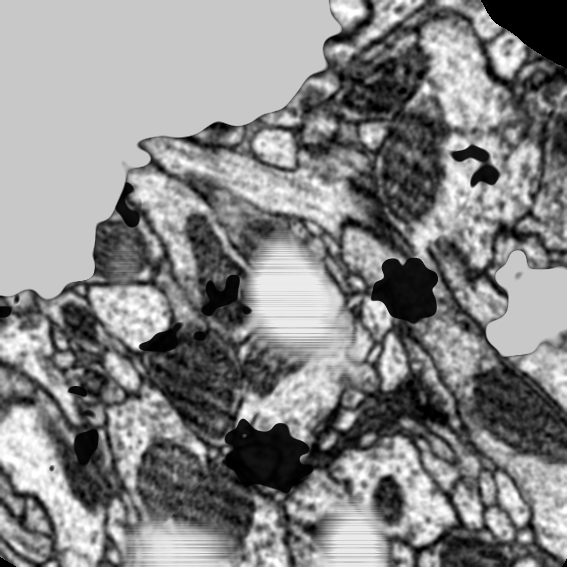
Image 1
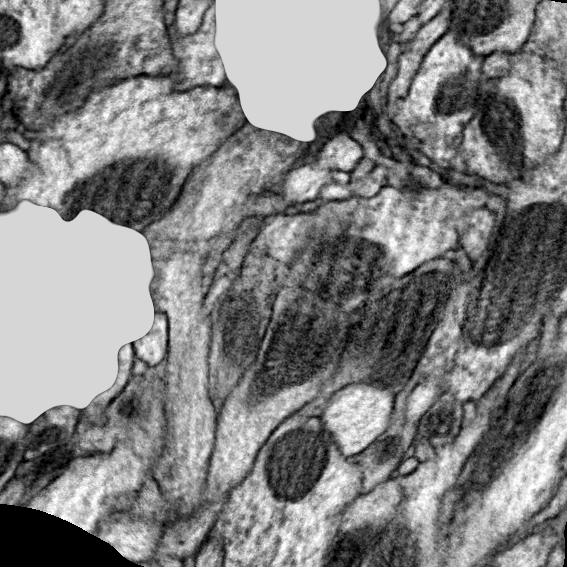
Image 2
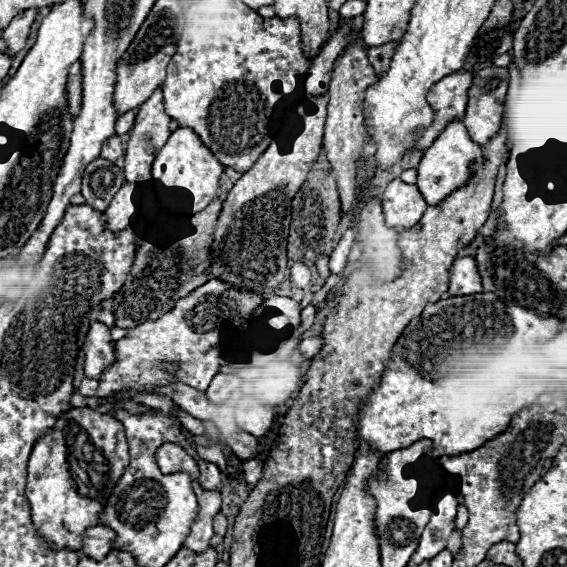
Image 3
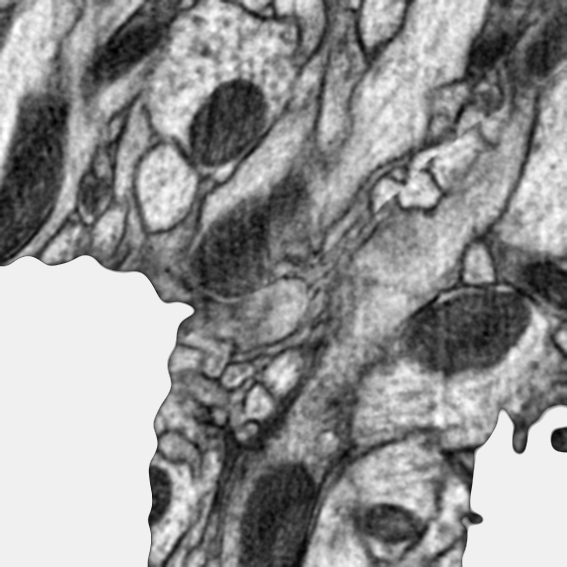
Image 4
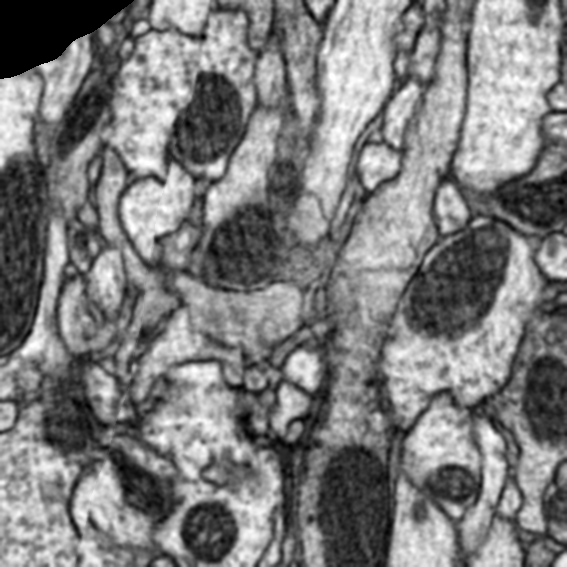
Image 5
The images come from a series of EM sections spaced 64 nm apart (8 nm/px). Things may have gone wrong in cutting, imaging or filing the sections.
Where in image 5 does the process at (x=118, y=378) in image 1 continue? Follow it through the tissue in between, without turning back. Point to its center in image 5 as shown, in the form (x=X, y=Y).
(x=106, y=282)

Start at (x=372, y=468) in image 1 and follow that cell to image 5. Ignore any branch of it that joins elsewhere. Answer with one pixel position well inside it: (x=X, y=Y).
(x=219, y=536)

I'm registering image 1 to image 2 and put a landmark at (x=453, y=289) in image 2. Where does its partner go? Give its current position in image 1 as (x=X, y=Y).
(x=201, y=444)

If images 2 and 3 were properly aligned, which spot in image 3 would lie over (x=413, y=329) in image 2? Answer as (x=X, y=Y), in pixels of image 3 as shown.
(x=155, y=265)

